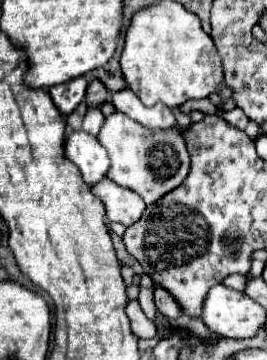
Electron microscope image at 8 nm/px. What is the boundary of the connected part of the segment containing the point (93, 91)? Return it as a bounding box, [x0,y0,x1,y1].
[86,80,108,108]

